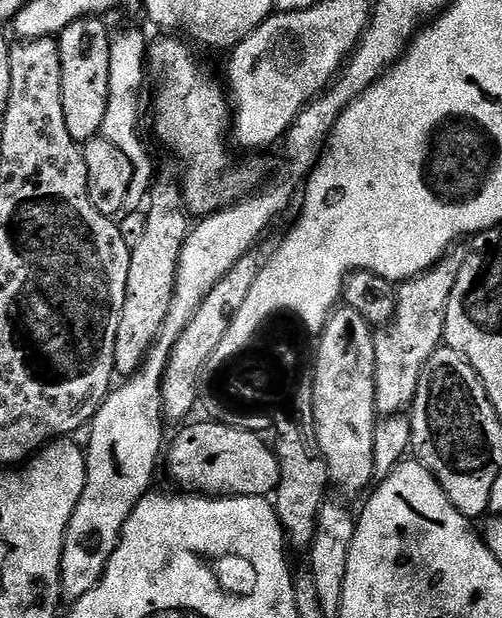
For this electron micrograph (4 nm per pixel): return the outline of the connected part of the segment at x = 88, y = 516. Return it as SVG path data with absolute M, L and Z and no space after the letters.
M277 179L273 184L271 183L262 186L256 193L216 211L213 215L204 216L198 222L201 224L198 227L196 224L190 230L179 257L171 309L163 321L159 337L153 342L153 348L149 350L145 364L133 375L128 376L122 382L125 383L122 387L114 386L110 390L109 396L101 402L100 409L93 414L91 422L94 428L91 445L85 451L87 481L83 489L83 497L79 497L79 501L75 505L75 513L69 518L69 524L65 530L65 544L61 558L61 593L66 600L76 601L87 593L91 593L91 589L95 589L97 582L105 575L105 566L109 563L109 558L115 553L127 517L131 517L135 505L141 498L150 494L152 487L149 486L153 483L153 474L156 473L157 467L159 471L159 460L162 458L163 448L167 443L167 435L165 439L165 431L161 428L161 423L163 424L161 386L173 346L175 341L179 341L179 333L183 333L183 329L187 329L187 325L191 321L195 309L199 309L203 297L207 297L207 293L211 293L211 289L215 289L215 285L233 268L235 261L239 261L239 257L243 257L248 251L252 251L258 246L257 238L268 229L269 222L276 215L281 215L288 209L289 202L293 199L292 185L285 179Z

